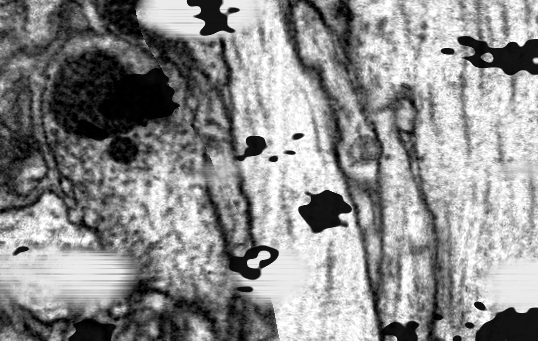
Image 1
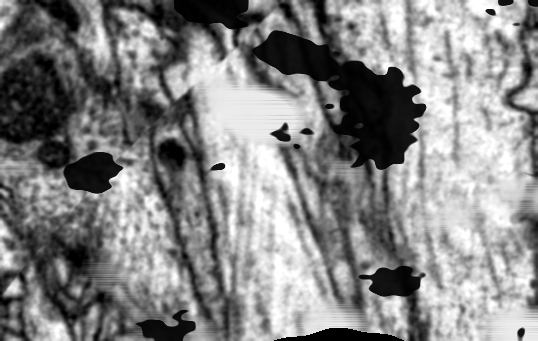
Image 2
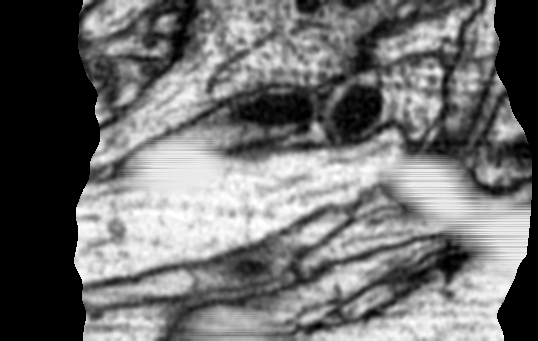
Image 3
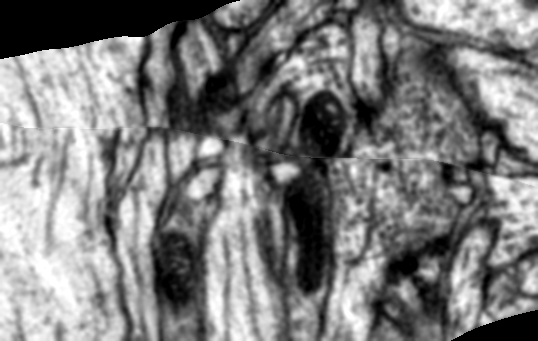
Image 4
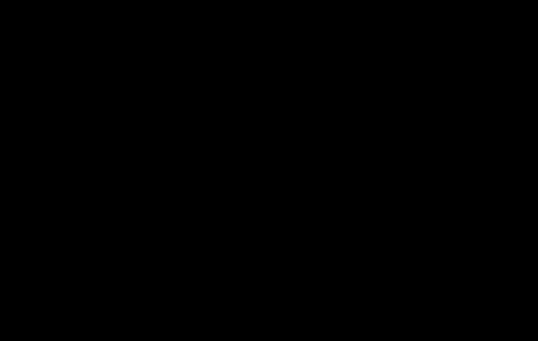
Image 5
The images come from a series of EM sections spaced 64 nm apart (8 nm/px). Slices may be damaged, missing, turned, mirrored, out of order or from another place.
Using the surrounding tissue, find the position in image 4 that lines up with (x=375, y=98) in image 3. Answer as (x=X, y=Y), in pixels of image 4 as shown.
(x=326, y=98)

